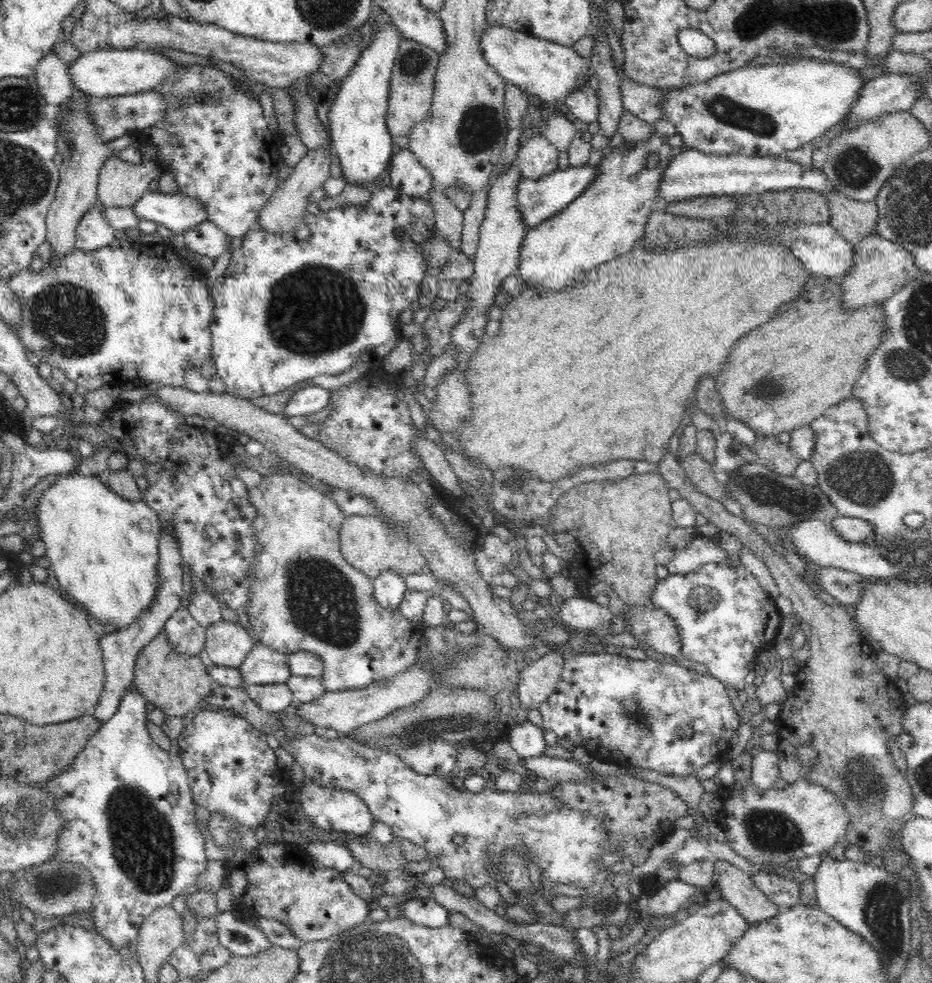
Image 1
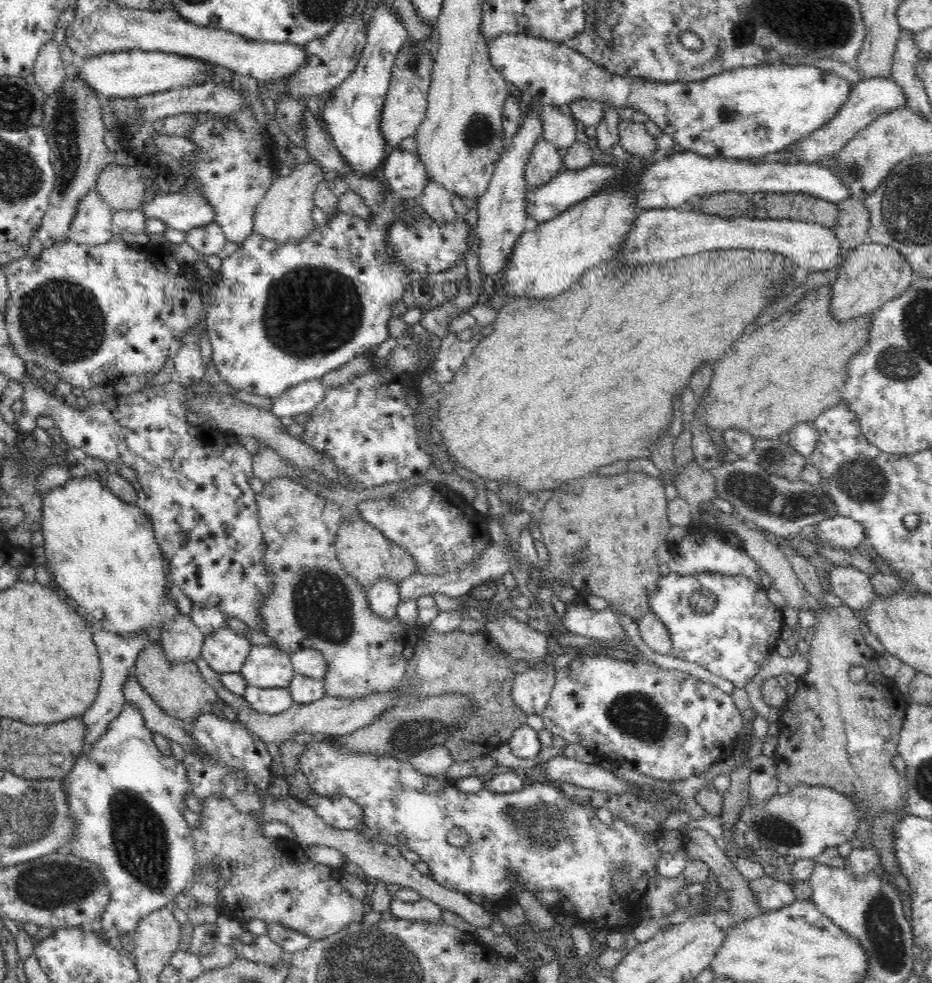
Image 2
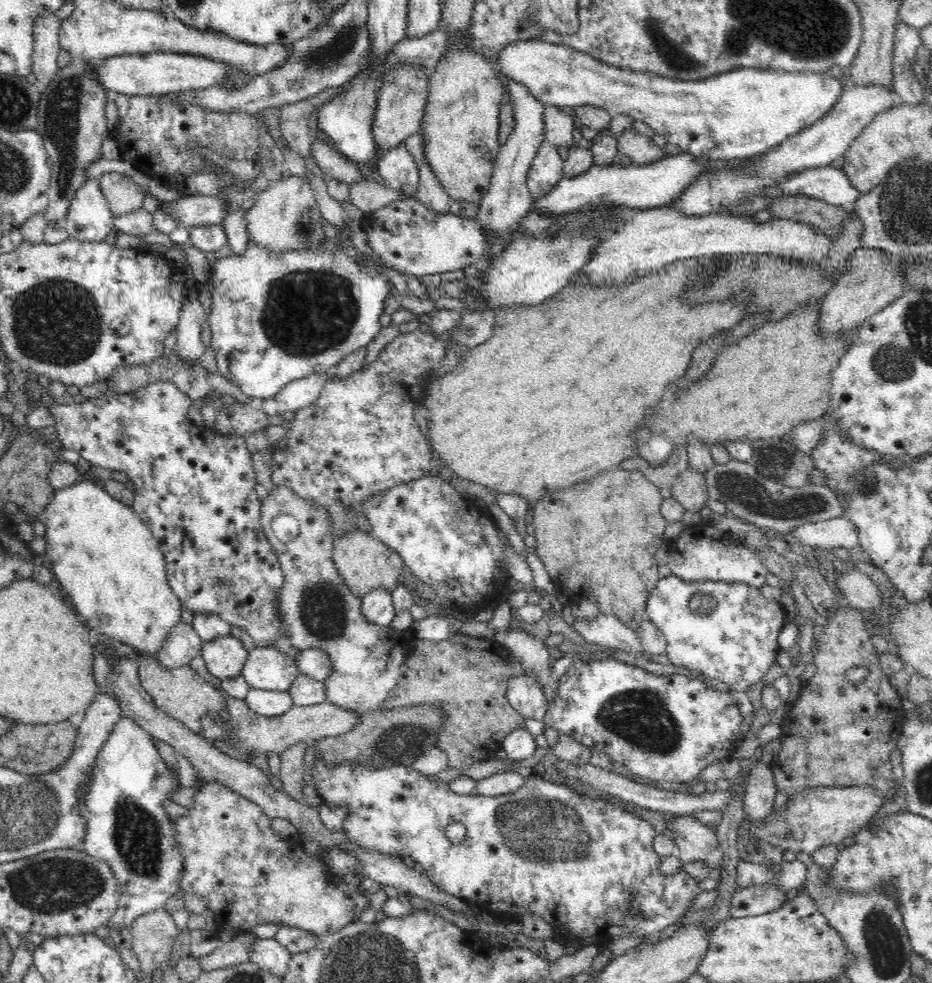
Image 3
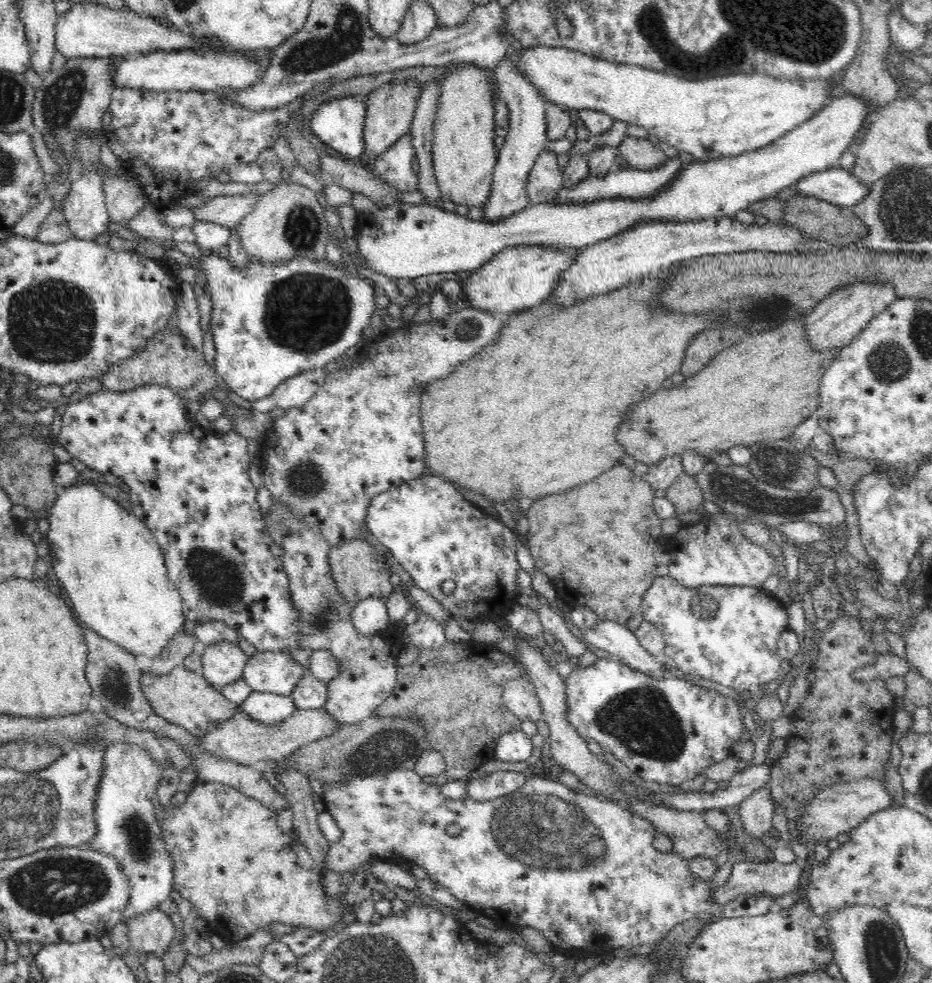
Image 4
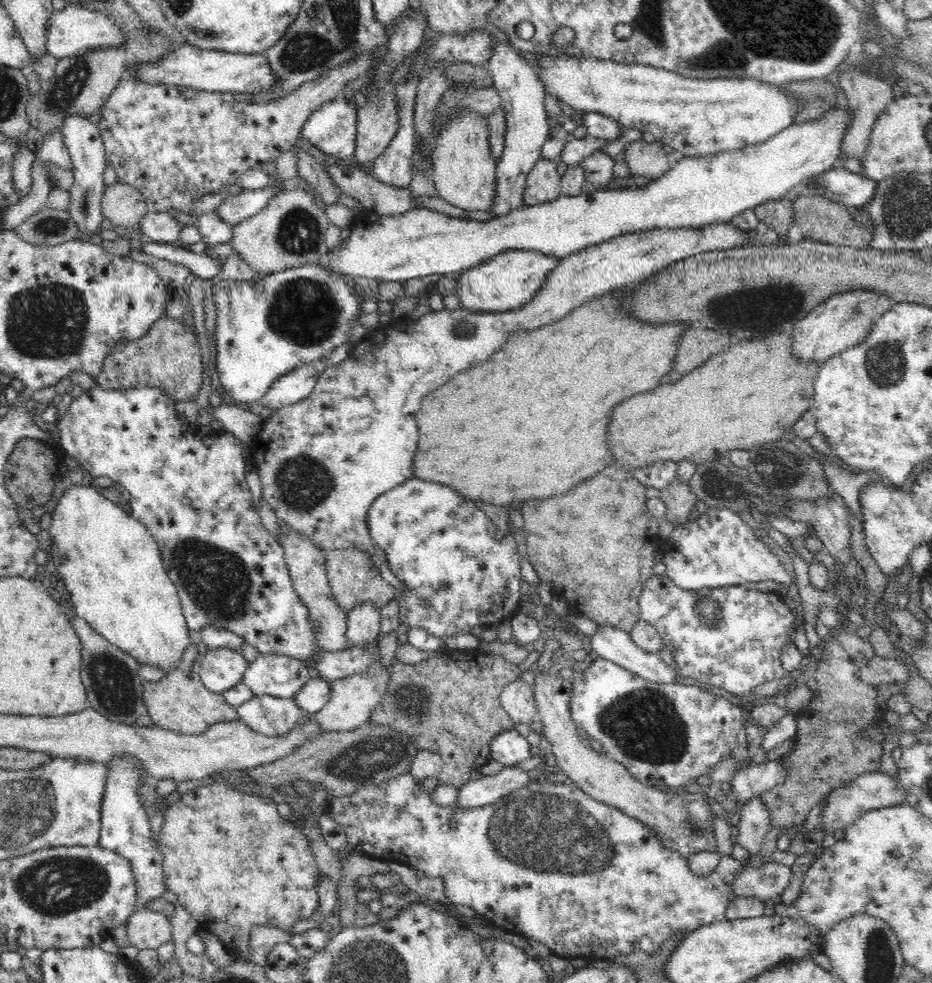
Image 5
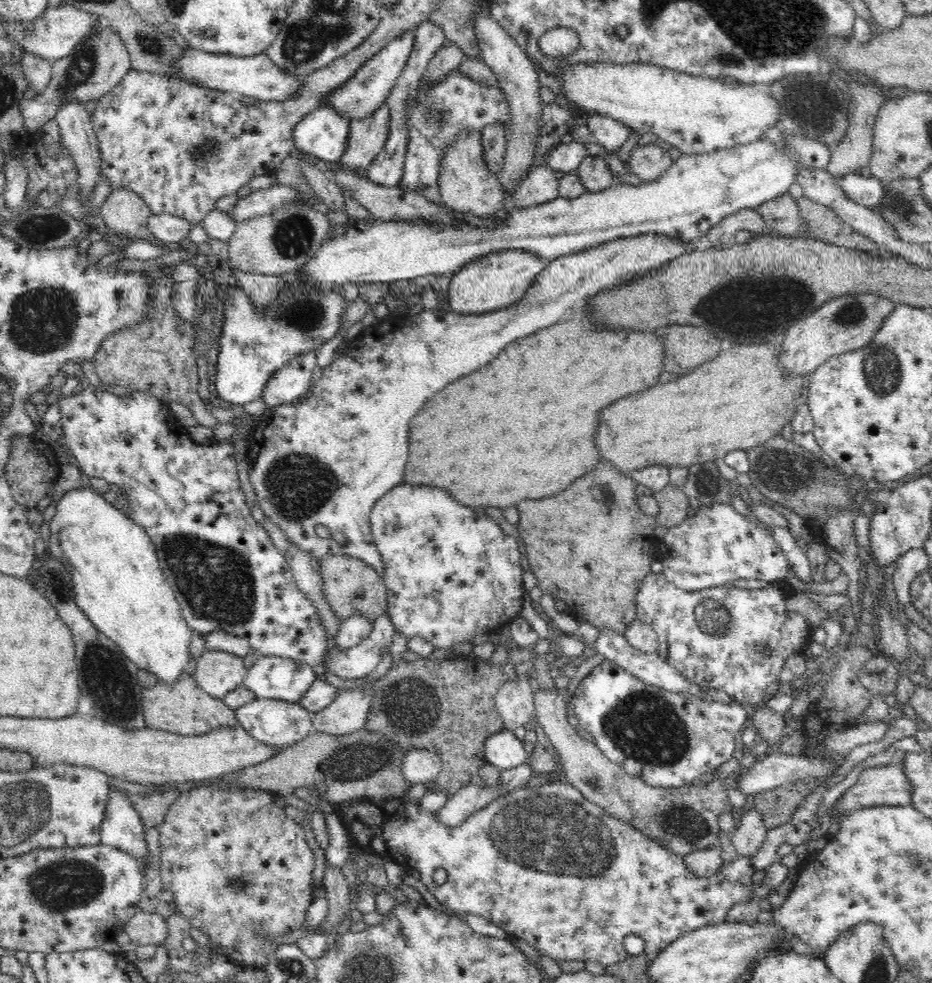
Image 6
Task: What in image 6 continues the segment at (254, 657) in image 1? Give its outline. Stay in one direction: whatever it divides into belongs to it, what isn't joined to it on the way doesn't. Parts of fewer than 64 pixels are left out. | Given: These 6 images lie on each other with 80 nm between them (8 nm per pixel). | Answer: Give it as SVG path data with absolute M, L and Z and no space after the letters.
M259 655L243 683L257 698L298 702L321 676L321 671L304 662Z

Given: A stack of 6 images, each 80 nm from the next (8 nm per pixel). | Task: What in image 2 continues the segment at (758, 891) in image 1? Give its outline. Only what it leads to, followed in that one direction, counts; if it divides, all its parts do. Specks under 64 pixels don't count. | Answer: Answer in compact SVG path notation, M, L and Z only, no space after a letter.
M682 828L680 831L683 834L682 851L684 856L689 861L698 859L708 864L711 872L718 878L717 880L720 882L720 887L724 890L724 893L728 895L728 899L730 899L730 913L741 919L747 919L764 913L754 893L749 890L749 882L742 877L737 866L728 858L725 850L718 847L716 839L712 837L712 835L700 828L694 828L693 830Z

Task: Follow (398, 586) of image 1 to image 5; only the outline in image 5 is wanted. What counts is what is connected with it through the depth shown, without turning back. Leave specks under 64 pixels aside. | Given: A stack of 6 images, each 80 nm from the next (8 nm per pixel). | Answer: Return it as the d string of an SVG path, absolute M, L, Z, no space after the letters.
M372 604L355 607L348 613L348 630L346 639L350 644L376 642L382 628L380 609Z

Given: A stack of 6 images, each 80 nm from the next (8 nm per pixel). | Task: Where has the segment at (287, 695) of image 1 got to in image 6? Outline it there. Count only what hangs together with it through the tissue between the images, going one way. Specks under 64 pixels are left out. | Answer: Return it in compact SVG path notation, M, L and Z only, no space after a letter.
M256 698L252 702L237 708L235 715L239 726L244 728L248 735L268 746L275 746L280 751L296 742L301 742L314 731L313 713L300 706L299 702Z

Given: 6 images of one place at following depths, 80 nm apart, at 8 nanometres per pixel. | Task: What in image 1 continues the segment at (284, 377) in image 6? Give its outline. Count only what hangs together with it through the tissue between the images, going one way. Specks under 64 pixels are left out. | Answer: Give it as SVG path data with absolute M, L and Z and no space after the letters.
M310 385L299 389L298 392L290 398L283 412L285 417L305 416L318 412L330 404L331 392L319 385Z

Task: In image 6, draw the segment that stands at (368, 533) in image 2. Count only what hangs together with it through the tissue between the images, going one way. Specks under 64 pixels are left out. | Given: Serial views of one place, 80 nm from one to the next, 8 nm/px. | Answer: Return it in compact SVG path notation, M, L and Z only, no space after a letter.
M327 554L319 559L320 574L323 580L324 597L338 619L344 620L352 615L366 616L376 621L387 613L388 590L375 568L368 566L355 556Z

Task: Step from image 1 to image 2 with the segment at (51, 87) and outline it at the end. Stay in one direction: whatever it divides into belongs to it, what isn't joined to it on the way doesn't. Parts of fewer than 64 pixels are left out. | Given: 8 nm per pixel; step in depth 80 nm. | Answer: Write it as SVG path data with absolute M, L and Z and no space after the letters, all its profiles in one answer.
M60 35L48 40L40 48L33 66L35 82L40 85L45 96L58 93L57 90L63 86L70 69L62 62L59 51L60 41Z

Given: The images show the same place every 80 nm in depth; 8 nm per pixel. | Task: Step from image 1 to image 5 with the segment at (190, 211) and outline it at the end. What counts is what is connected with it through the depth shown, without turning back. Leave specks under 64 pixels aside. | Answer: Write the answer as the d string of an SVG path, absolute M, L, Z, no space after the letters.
M268 186L261 190L234 190L230 196L216 209L216 215L232 226L244 222L246 218L262 212L268 202L282 192L281 188Z

